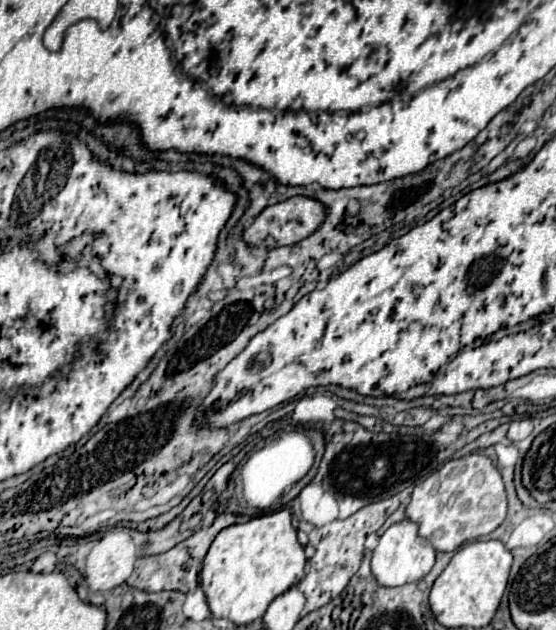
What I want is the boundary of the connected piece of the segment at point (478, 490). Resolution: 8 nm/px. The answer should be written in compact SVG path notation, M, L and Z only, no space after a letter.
M470 453L462 459L450 459L446 461L436 473L432 473L426 481L418 483L412 499L406 507L406 515L410 521L420 525L420 535L426 537L436 551L456 551L462 543L474 541L478 537L484 537L492 533L506 517L506 493L504 493L504 483L500 477L500 471L496 465L490 461L490 457L482 453Z

